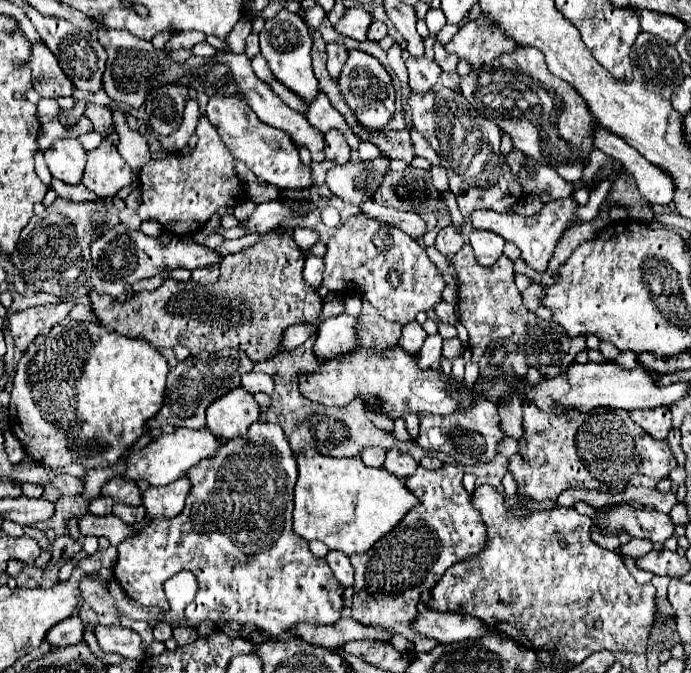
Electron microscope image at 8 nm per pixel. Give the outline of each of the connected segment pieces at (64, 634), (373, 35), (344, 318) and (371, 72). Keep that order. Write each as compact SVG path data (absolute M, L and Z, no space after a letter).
M69 617L61 621L59 625L51 627L47 633L47 641L53 649L77 645L81 643L81 639L83 639L83 623L79 617Z
M373 21L373 23L369 25L369 31L367 31L367 37L369 37L369 39L379 41L379 39L383 39L385 35L387 35L387 27L385 27L385 23L381 23L381 21Z
M347 313L323 321L323 325L317 331L313 355L317 355L321 361L329 361L333 357L345 355L351 349L355 349L357 343L355 325L357 325L357 317L349 317Z
M349 51L337 83L341 89L341 99L349 105L349 109L353 109L353 115L363 129L383 131L387 127L395 115L395 89L389 73L373 55L363 51Z

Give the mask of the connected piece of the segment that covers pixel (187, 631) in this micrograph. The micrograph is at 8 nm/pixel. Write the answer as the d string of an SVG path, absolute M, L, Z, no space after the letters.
M175 627L173 637L175 637L177 645L187 645L187 643L195 641L199 635L197 635L197 631L195 631L195 629L191 629L191 627Z

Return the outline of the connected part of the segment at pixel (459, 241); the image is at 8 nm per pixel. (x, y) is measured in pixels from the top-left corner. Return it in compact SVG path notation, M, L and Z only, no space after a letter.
M447 225L443 229L439 229L437 239L435 239L435 249L443 255L455 255L457 251L461 251L461 247L465 245L465 237L461 233L455 231L453 225Z

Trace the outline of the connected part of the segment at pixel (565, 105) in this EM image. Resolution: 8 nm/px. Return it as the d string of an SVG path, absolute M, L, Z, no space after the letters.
M519 45L513 53L495 59L493 63L485 65L481 71L471 71L467 77L461 79L461 93L475 105L481 117L491 119L495 125L499 125L501 131L507 131L519 151L533 157L535 161L549 165L565 181L575 183L581 179L585 161L589 159L589 153L595 149L593 133L599 129L599 125L593 113L589 113L585 99L575 89L571 89L567 81L561 81L559 77L549 73L539 49Z

